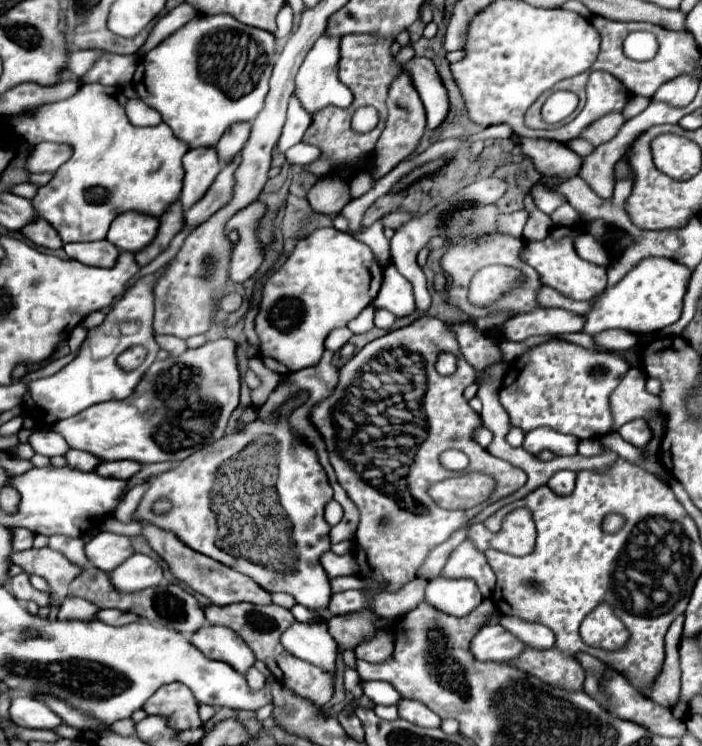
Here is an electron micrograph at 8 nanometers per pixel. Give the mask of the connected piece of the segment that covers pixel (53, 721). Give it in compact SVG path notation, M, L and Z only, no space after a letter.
M27 696L13 698L11 720L23 728L45 728L45 730L53 730L63 722L55 712L51 712L51 708L47 708L47 704Z

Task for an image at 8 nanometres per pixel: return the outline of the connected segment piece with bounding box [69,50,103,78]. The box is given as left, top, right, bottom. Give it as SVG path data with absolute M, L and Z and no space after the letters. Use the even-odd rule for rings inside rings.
M79 50L79 54L69 54L69 70L71 70L71 74L81 78L89 70L89 66L97 58L97 54L101 54L101 52L103 50Z

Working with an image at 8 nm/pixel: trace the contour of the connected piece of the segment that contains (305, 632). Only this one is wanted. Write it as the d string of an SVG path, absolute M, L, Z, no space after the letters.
M321 620L295 622L283 632L281 644L293 656L311 662L311 664L323 668L325 672L331 672L331 676L335 680L335 674L337 674L335 660L337 660L339 652L337 652L335 640L327 632L325 622L321 622Z

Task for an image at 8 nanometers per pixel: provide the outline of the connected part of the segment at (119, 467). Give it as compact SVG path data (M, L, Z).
M113 460L113 462L101 462L95 472L99 476L109 476L109 478L123 478L129 480L133 474L137 474L141 470L139 462L133 460Z

